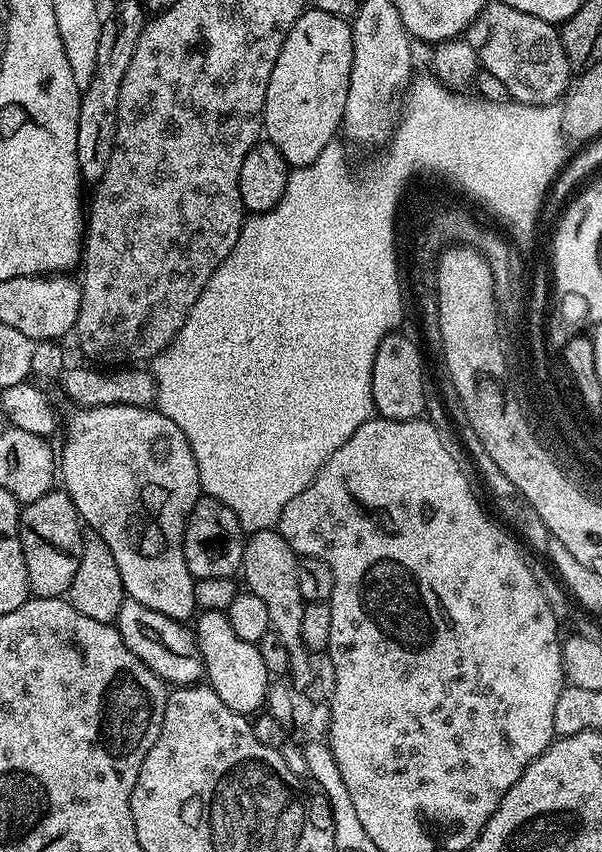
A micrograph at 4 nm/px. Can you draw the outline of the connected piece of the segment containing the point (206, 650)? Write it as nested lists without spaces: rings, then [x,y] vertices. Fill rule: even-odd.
[[[200,612],[194,620],[196,645],[204,659],[204,676],[207,683],[230,706],[230,710],[253,714],[265,707],[268,699],[270,675],[257,645],[242,642],[230,627],[227,612]]]

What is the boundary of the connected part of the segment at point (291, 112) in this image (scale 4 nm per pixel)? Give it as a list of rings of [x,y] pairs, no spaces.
[[[309,7],[300,15],[298,22],[294,22],[290,34],[286,34],[282,54],[278,54],[278,62],[274,62],[274,70],[270,73],[264,103],[263,135],[267,143],[278,146],[282,158],[286,158],[286,162],[292,168],[310,166],[310,162],[314,162],[314,158],[318,158],[318,154],[322,154],[322,150],[326,150],[326,146],[337,139],[344,123],[351,69],[351,23],[334,14],[326,14],[322,10]]]

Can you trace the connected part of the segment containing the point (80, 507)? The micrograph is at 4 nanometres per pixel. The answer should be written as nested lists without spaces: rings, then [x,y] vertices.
[[[104,405],[104,406],[94,406],[93,408],[84,407],[73,407],[73,412],[68,416],[68,426],[66,428],[66,436],[64,438],[64,449],[59,449],[58,452],[58,476],[62,481],[63,491],[67,492],[68,497],[74,502],[74,506],[78,510],[81,521],[91,531],[98,534],[98,538],[102,538],[102,542],[106,542],[106,546],[110,546],[110,554],[114,554],[114,562],[118,565],[118,574],[122,574],[122,586],[126,593],[127,599],[138,602],[142,606],[146,606],[150,610],[158,610],[158,614],[166,614],[166,618],[171,620],[179,620],[181,622],[188,622],[197,615],[198,609],[196,603],[194,602],[194,586],[196,585],[196,580],[190,574],[190,570],[186,566],[186,558],[184,557],[184,527],[186,522],[190,518],[190,514],[194,510],[194,506],[199,502],[201,498],[200,490],[200,479],[198,478],[198,466],[196,465],[196,459],[194,458],[194,450],[190,450],[190,442],[186,442],[186,434],[182,434],[182,430],[178,430],[178,426],[174,426],[174,422],[170,422],[170,418],[166,418],[166,414],[162,414],[155,407],[138,407],[134,405]]]

